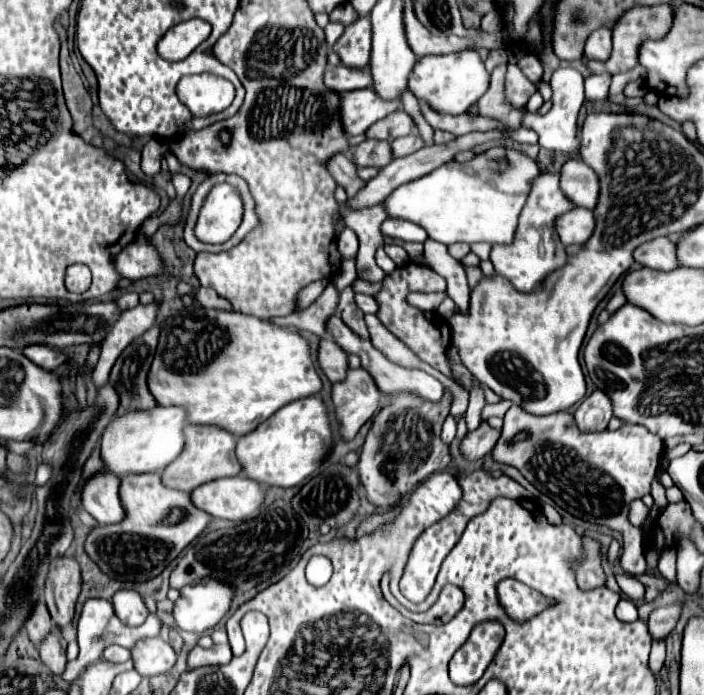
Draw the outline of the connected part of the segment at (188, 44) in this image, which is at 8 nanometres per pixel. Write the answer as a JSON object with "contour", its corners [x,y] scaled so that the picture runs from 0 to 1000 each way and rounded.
{"contour":[[[266,29],[246,37],[226,60],[226,81],[234,86],[260,86],[266,83],[294,52],[300,37],[291,29]]]}

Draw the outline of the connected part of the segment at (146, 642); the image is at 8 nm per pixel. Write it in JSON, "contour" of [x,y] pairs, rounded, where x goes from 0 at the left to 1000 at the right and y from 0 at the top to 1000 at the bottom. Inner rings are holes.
{"contour":[[[226,915],[200,918],[200,924],[192,924],[186,932],[189,958],[200,973],[223,973],[240,967],[249,955],[249,947],[249,935]]]}

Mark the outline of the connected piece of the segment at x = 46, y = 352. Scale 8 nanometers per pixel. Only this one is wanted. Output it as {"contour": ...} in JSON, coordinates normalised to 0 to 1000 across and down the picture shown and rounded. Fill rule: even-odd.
{"contour":[[[38,498],[33,504],[33,509],[64,532],[78,532],[81,527],[87,527],[95,518],[92,509],[87,509],[84,504],[70,501],[70,498]]]}

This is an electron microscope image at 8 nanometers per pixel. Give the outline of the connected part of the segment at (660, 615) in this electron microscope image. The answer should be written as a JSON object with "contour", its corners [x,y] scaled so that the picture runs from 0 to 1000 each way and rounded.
{"contour":[[[960,868],[936,873],[922,883],[922,909],[928,918],[945,918],[960,901],[967,883],[969,869]]]}

